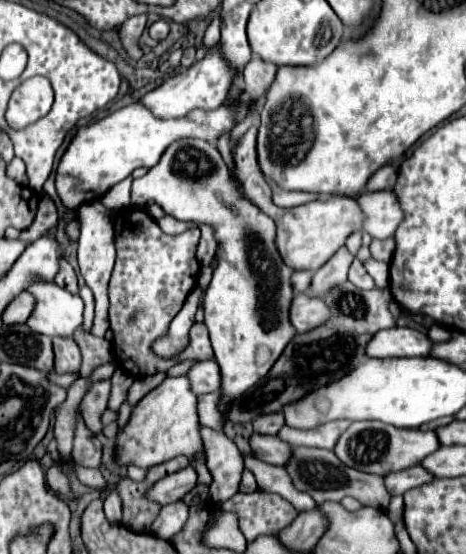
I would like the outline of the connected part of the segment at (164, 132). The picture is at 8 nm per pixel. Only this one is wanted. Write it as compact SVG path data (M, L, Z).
M242 96L242 104L236 110L230 110L226 106L220 106L214 112L202 112L196 110L188 118L180 120L158 120L146 110L142 104L134 102L126 108L120 108L106 118L78 128L72 142L68 144L64 156L58 162L56 170L56 192L64 204L64 208L72 210L78 204L94 202L102 198L114 184L128 178L134 168L146 166L152 168L158 164L162 152L178 138L190 138L198 136L208 142L216 142L216 138L234 126L240 114L250 106L250 100Z

